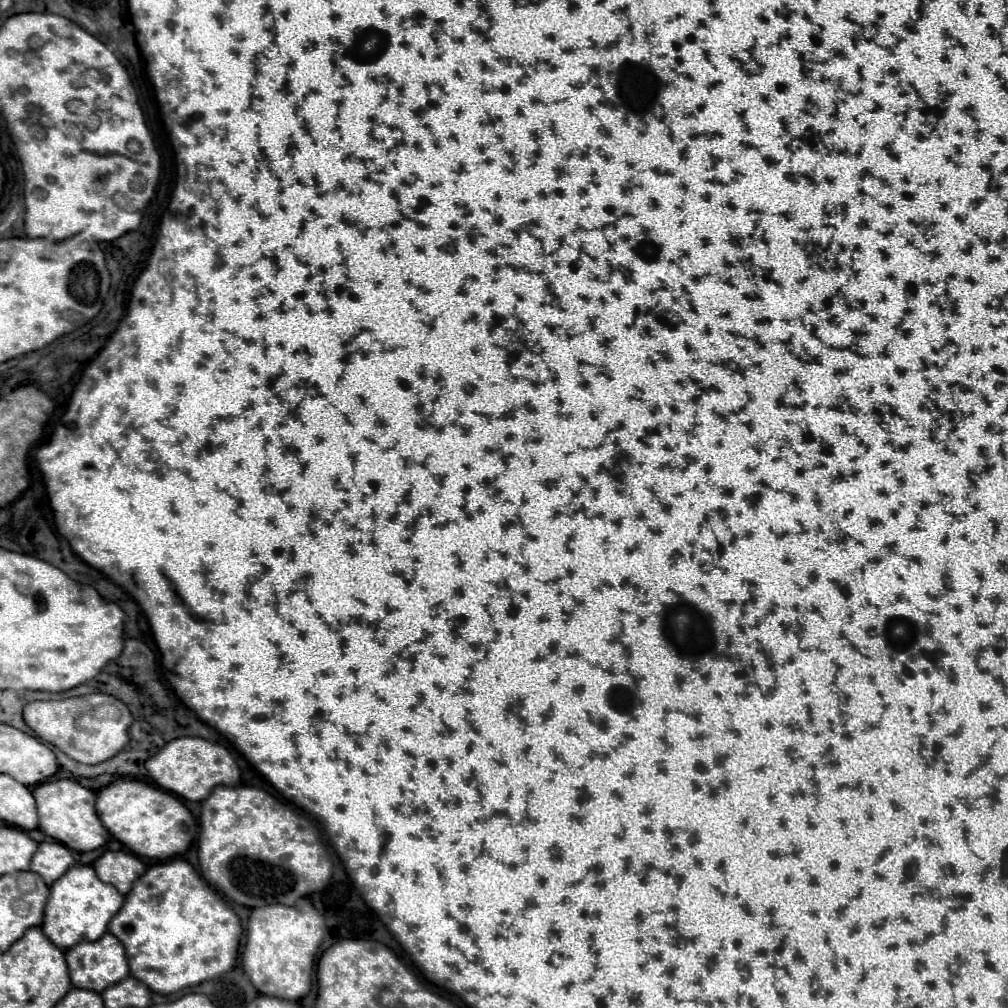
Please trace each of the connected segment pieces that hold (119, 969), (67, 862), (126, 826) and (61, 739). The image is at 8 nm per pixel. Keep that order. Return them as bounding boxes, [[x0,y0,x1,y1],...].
[[66,933,130,993],[30,841,74,885],[96,779,198,861],[24,693,132,765]]

